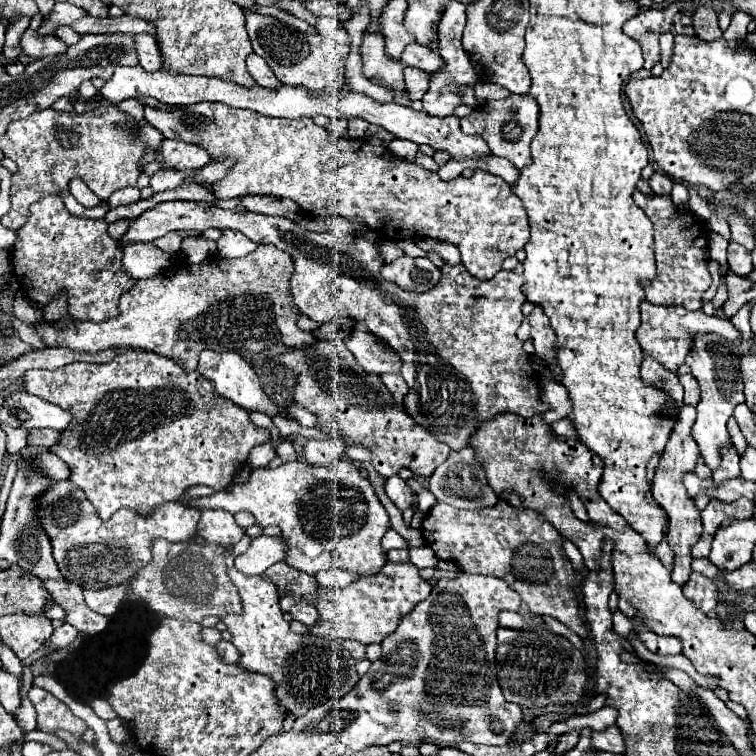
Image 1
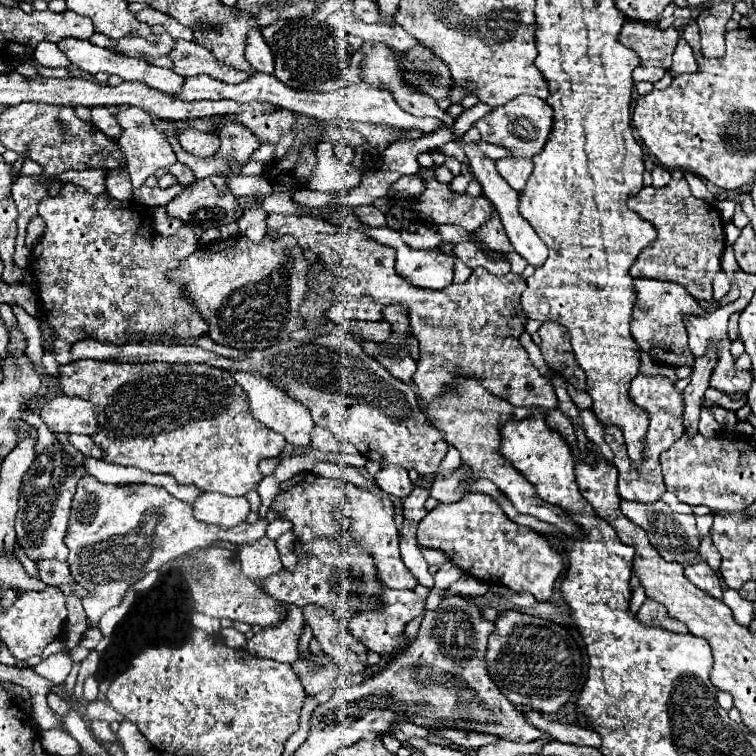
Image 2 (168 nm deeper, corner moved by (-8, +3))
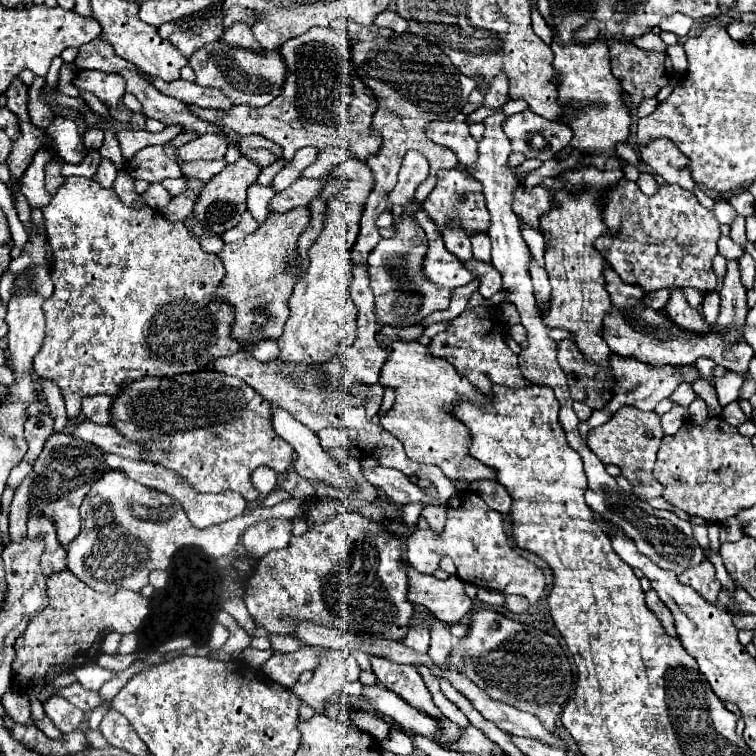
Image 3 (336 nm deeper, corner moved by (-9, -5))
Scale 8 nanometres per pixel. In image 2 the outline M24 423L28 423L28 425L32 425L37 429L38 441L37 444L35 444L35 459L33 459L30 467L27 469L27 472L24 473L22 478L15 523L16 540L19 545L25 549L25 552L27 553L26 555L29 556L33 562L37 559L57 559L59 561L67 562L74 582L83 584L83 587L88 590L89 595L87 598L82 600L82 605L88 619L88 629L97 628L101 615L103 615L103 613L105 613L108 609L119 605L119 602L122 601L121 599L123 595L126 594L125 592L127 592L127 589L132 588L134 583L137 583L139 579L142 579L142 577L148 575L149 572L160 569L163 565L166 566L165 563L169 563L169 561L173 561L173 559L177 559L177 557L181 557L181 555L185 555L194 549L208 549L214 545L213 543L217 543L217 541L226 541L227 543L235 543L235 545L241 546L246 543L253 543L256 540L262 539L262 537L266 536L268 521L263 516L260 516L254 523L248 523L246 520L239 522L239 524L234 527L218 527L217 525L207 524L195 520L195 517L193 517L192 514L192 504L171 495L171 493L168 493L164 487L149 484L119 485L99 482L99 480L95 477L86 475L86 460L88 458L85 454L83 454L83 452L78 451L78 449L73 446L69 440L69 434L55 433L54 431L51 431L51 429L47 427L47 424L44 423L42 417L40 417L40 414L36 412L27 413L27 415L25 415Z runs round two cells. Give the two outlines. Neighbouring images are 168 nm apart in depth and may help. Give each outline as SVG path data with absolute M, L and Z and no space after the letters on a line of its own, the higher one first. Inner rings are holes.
M27 413L25 422L37 429L35 459L22 478L16 513L16 540L34 562L37 559L57 559L66 562L69 548L65 536L70 523L72 499L79 479L86 474L86 460L69 440L69 434L51 431L38 413Z
M91 475L79 479L75 495L72 499L70 523L66 531L65 545L69 548L67 564L74 582L83 584L88 590L87 598L82 605L88 619L88 629L97 628L101 615L108 609L116 607L122 601L127 589L148 575L149 572L160 569L161 566L181 555L198 549L208 549L217 541L226 541L241 546L253 543L266 536L267 519L260 516L254 523L247 520L237 526L224 528L195 520L192 514L192 504L178 499L168 493L164 487L149 484L105 484Z

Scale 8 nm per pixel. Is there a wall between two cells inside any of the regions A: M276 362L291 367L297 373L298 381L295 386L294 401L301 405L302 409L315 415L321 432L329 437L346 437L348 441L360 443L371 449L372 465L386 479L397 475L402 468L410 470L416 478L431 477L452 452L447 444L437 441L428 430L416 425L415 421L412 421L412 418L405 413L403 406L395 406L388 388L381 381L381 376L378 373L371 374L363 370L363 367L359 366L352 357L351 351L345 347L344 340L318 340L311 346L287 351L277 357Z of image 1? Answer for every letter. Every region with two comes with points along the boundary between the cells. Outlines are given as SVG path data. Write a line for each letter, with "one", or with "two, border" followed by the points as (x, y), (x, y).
A: one

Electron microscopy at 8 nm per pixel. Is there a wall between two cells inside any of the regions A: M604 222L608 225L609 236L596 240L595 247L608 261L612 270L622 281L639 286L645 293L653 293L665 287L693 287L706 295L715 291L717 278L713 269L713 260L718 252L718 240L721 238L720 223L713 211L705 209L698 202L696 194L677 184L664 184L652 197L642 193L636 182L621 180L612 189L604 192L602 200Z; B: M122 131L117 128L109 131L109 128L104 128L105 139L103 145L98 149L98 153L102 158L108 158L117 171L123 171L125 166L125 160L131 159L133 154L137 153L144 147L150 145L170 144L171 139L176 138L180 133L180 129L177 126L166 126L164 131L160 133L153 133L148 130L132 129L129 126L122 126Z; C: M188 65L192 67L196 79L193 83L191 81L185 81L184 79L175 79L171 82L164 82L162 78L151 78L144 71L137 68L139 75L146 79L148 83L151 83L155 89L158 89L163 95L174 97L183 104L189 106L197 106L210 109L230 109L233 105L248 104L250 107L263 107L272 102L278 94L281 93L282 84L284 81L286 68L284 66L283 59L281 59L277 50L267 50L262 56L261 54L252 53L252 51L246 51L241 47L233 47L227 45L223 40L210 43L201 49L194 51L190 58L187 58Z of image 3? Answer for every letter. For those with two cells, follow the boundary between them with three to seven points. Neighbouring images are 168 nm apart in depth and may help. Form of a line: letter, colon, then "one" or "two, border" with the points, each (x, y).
A: one
B: two, border (114, 130), (115, 138), (124, 160)
C: two, border (193, 83), (217, 88), (233, 104)

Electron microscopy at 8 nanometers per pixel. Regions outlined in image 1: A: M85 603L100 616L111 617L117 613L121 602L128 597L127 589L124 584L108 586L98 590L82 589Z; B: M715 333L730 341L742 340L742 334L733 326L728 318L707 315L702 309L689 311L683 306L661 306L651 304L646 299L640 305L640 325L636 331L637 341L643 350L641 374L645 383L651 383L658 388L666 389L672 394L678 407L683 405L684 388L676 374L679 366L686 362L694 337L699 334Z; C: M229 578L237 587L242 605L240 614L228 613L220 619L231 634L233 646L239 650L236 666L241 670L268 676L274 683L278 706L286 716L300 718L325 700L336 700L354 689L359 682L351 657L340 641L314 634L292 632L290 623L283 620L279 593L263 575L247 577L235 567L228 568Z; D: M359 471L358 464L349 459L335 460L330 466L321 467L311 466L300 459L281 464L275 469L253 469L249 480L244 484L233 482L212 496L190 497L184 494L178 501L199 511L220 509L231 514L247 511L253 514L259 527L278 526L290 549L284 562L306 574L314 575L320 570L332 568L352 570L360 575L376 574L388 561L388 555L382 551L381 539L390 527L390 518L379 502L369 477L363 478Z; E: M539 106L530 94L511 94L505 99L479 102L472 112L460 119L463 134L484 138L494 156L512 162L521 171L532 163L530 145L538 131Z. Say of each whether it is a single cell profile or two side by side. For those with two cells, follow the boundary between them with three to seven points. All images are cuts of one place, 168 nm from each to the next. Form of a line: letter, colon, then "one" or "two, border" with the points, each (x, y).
A: one
B: two, border (644, 357), (649, 355), (675, 372)
C: one
D: one
E: one

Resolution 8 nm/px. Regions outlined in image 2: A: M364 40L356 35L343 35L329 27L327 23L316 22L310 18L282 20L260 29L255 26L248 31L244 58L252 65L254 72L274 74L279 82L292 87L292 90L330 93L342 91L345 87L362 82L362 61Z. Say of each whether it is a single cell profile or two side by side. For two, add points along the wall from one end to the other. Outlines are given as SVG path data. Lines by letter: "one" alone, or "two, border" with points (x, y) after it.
A: two, border (261, 29), (260, 33), (272, 54), (274, 73)

